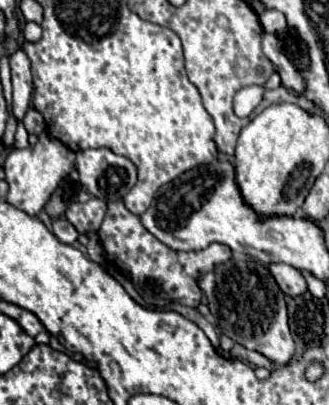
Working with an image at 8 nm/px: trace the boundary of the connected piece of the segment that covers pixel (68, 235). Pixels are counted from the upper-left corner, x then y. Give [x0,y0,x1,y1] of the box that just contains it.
[52,217,80,245]

